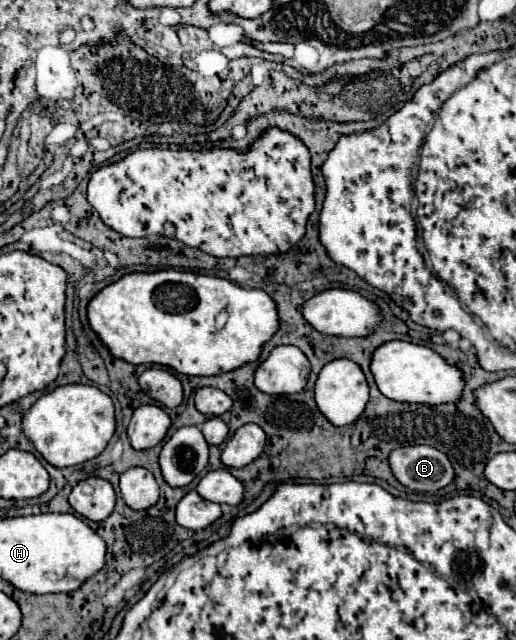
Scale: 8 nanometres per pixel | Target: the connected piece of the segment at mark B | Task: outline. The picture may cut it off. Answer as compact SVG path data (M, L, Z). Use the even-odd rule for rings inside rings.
M404 446L392 450L388 464L396 480L414 492L436 492L454 478L446 454L432 446Z

